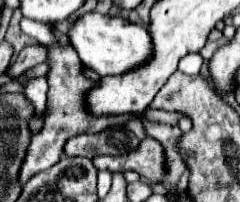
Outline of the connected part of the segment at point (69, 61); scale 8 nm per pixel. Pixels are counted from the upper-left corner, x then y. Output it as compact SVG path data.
M50 26L50 30L54 32L56 36L56 44L54 46L48 46L48 84L50 84L50 90L48 90L48 104L52 104L52 116L48 116L48 124L44 126L44 132L36 134L34 140L30 142L28 146L28 152L26 152L26 158L22 162L22 168L20 168L20 184L24 186L34 174L54 166L60 156L62 156L62 148L64 148L64 142L76 134L96 134L100 132L102 128L110 128L110 126L122 126L128 118L138 118L138 116L108 116L108 118L100 118L100 120L88 120L88 114L84 114L80 108L80 92L84 92L84 88L90 88L92 86L92 80L84 78L80 74L80 58L76 56L76 52L72 50L72 46L68 44L68 36L58 32L56 26Z

